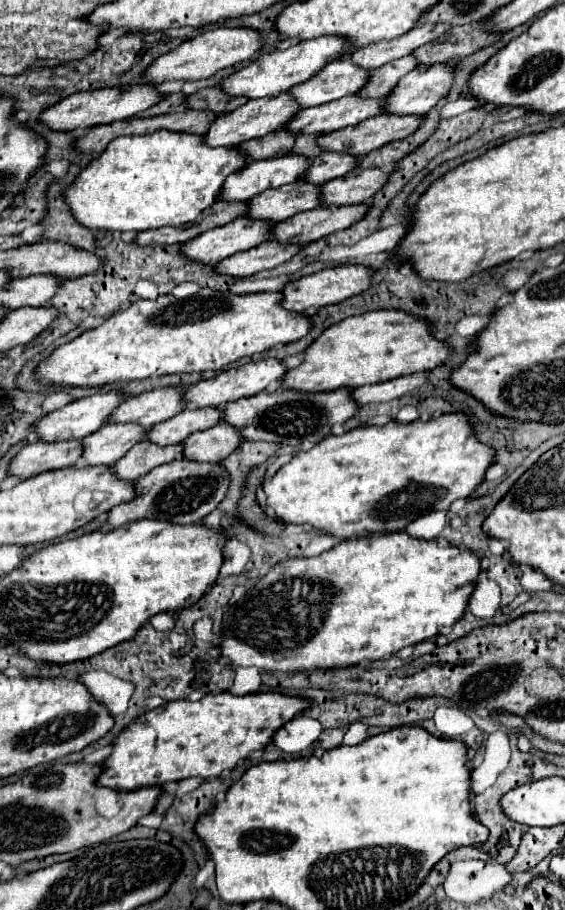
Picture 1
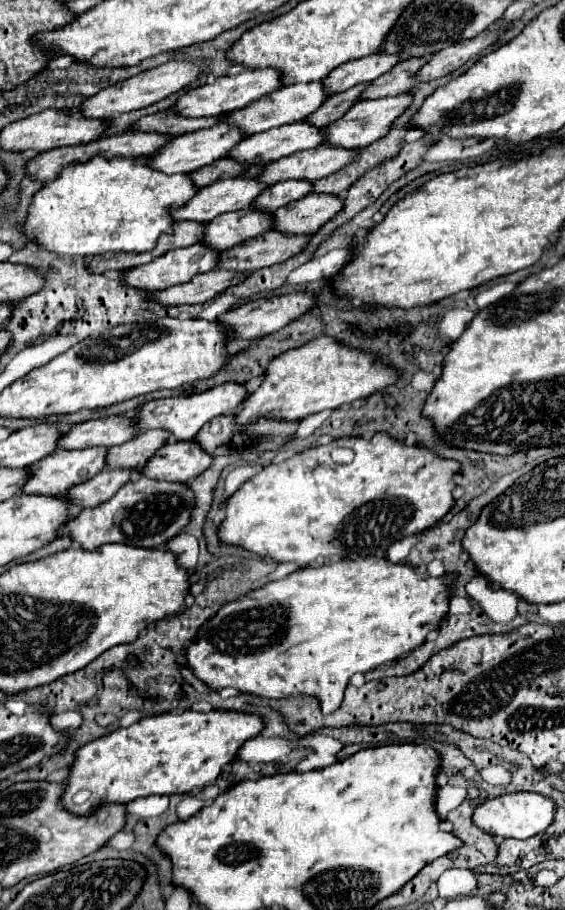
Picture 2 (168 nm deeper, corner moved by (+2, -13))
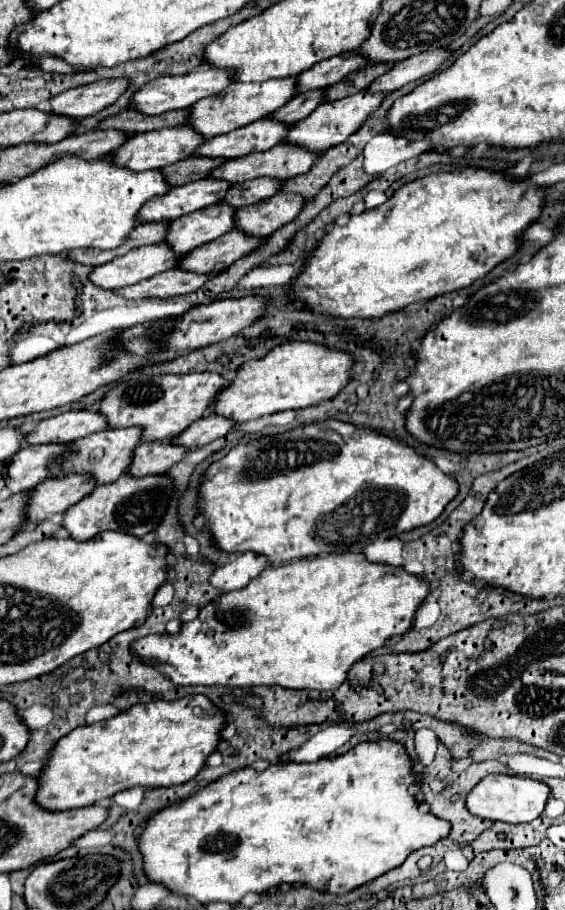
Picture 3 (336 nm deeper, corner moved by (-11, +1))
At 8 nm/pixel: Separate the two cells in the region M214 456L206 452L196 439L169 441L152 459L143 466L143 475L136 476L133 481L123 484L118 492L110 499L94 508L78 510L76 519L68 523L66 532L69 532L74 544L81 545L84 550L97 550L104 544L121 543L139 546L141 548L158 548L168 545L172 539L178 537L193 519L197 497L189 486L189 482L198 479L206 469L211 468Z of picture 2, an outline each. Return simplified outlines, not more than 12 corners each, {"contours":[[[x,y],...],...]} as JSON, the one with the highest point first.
{"contours":[[[196,439],[169,441],[143,466],[153,480],[189,484],[214,456]],[[139,475],[68,523],[74,544],[158,548],[193,519],[189,484]]]}

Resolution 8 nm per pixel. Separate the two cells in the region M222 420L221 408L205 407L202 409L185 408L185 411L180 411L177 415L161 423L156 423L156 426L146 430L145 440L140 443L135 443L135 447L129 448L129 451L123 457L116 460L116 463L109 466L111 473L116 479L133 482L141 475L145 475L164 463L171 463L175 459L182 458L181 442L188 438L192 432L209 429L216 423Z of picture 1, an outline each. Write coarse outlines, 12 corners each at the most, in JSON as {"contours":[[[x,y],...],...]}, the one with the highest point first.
{"contours":[[[185,408],[146,430],[153,445],[177,445],[222,420],[221,408]],[[143,440],[109,466],[133,482],[155,467],[182,458],[181,444]]]}

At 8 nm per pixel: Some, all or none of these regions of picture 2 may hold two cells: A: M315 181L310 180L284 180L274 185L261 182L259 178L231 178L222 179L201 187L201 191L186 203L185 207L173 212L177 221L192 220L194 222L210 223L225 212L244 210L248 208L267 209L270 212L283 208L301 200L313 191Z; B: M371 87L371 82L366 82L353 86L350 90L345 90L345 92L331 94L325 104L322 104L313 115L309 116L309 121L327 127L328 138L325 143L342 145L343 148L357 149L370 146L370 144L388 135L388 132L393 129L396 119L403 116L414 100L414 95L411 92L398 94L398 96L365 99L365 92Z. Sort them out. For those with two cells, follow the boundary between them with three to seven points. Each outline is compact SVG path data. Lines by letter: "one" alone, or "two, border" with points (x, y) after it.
A: two, border (271, 187), (268, 187), (251, 206)
B: two, border (363, 97), (344, 115), (326, 126)

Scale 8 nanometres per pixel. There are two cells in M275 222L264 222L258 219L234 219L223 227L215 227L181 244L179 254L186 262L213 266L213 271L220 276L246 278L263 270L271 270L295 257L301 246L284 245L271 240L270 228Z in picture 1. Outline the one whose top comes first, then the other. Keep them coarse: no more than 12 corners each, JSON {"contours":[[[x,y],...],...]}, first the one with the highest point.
{"contours":[[[242,216],[181,244],[186,262],[214,266],[271,240],[275,222]],[[264,241],[213,266],[246,278],[295,257],[301,246]]]}

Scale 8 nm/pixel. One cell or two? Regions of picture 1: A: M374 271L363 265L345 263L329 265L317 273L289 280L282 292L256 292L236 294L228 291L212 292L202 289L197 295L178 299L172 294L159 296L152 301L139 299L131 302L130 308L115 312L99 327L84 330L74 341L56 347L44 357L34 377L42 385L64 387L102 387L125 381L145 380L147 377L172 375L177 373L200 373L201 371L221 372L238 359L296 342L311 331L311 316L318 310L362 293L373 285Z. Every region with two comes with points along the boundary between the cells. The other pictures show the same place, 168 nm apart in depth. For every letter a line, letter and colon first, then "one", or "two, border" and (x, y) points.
A: two, border (281, 292), (280, 304), (284, 308), (310, 316)

